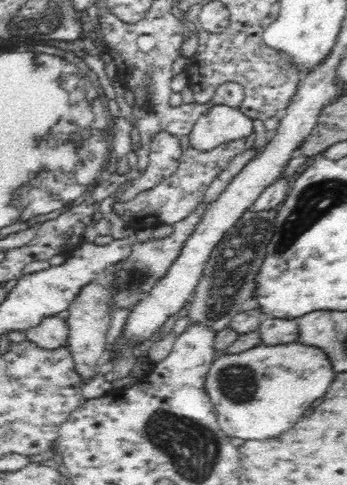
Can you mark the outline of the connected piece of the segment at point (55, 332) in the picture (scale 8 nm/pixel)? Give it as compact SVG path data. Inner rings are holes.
M51 315L45 317L37 327L25 330L29 341L47 350L66 347L68 345L69 328L66 321Z

